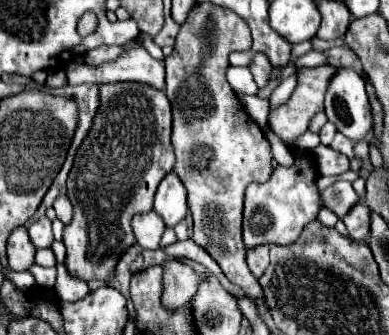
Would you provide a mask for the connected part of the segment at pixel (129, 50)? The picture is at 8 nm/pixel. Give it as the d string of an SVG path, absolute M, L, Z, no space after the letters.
M133 40L123 44L123 54L99 66L91 64L67 64L69 84L107 84L107 82L145 82L155 88L163 88L165 82L165 60L151 58L151 54L137 46Z

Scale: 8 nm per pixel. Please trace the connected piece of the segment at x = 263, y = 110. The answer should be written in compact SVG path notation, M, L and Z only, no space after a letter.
M239 94L239 100L243 102L247 112L251 114L251 118L255 118L255 122L259 126L267 124L267 116L269 116L269 102L267 100L255 98L255 96L243 96L243 94Z

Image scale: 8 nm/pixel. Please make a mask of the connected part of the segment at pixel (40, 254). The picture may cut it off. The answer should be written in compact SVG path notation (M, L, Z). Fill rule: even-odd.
M41 248L41 250L37 250L37 254L35 254L35 264L39 264L39 266L55 266L57 260L55 260L53 250L51 250L51 248Z

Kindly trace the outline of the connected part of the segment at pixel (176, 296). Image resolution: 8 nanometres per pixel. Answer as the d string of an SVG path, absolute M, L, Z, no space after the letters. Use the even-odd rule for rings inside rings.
M167 260L161 264L163 266L163 294L161 294L161 304L165 310L175 312L177 308L183 308L191 296L197 290L197 274L187 268L181 262Z

